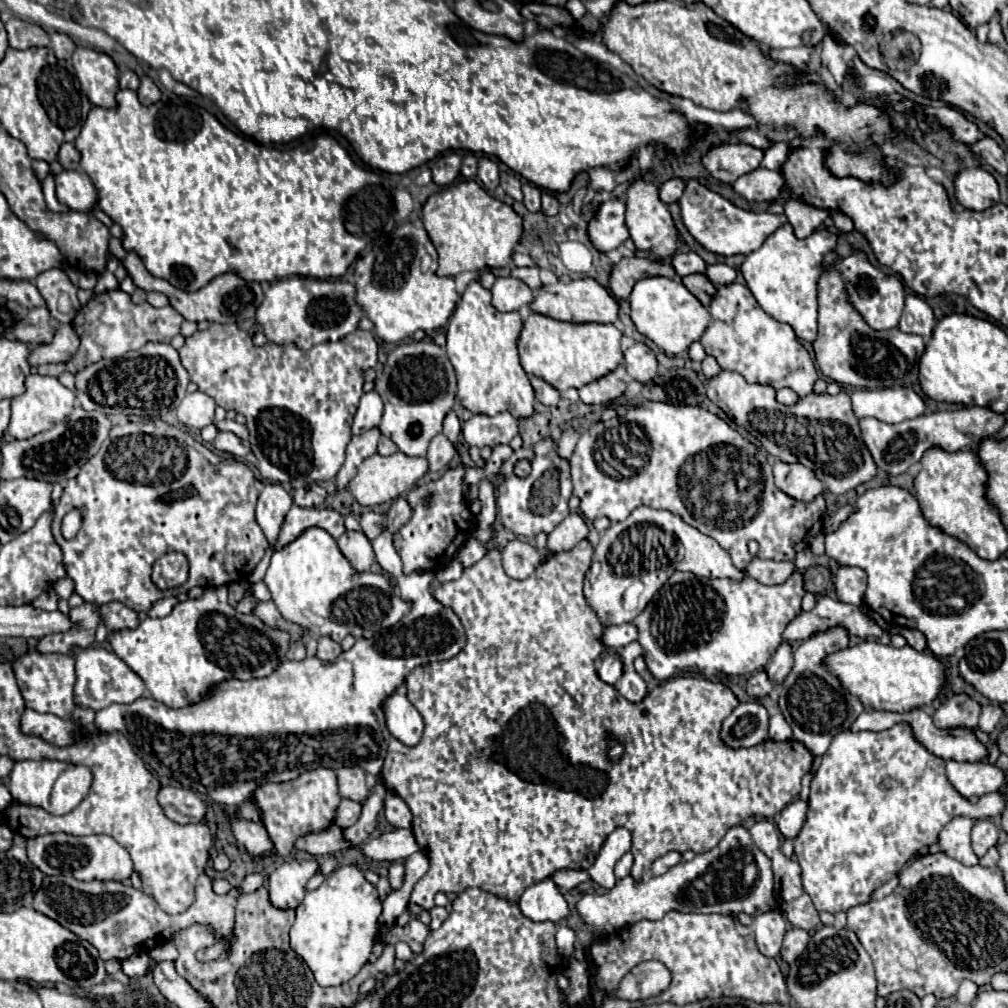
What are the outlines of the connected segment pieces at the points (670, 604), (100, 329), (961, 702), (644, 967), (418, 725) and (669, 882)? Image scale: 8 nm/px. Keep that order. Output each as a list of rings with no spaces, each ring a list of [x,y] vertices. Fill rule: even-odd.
[[[674,572],[632,624],[638,628],[638,642],[644,648],[646,666],[658,680],[692,672],[702,676],[712,676],[716,672],[742,676],[748,672],[758,672],[768,664],[770,656],[782,644],[780,634],[784,626],[796,618],[796,614],[800,614],[800,600],[804,594],[806,590],[802,586],[800,572],[794,572],[786,582],[776,586],[760,584],[748,576],[742,580],[712,580],[698,578],[692,572]]]
[[[122,290],[96,294],[86,306],[82,306],[78,310],[78,314],[72,322],[74,332],[80,338],[80,346],[74,352],[74,356],[68,362],[44,364],[38,368],[38,374],[42,374],[42,376],[60,376],[62,372],[76,374],[98,360],[118,358],[118,356],[124,356],[126,352],[138,350],[146,342],[170,342],[176,334],[180,334],[182,320],[184,318],[172,306],[154,308],[148,302],[132,304],[130,296]]]
[[[964,692],[962,694],[952,694],[946,702],[942,702],[932,718],[934,718],[934,724],[940,726],[940,728],[956,728],[956,726],[970,726],[976,730],[976,736],[980,742],[988,744],[990,736],[980,732],[976,722],[978,722],[978,716],[980,716],[980,704],[976,700],[972,700],[970,696],[966,696]]]
[[[642,962],[624,976],[616,990],[616,996],[624,1000],[646,1000],[662,994],[670,986],[670,982],[672,974],[662,962]]]
[[[402,690],[390,694],[382,704],[386,726],[392,736],[396,736],[406,746],[414,746],[420,740],[420,734],[424,730],[424,722],[418,714],[418,710],[408,702],[406,694]]]
[[[732,826],[726,836],[710,852],[698,854],[690,862],[672,866],[662,876],[652,876],[648,882],[626,876],[604,894],[582,894],[576,902],[576,910],[584,924],[592,928],[592,934],[602,936],[614,928],[630,926],[640,920],[660,920],[666,912],[696,912],[696,914],[732,914],[746,912],[750,916],[772,910],[774,900],[774,876],[772,864],[766,854],[752,844],[752,836],[744,826]]]

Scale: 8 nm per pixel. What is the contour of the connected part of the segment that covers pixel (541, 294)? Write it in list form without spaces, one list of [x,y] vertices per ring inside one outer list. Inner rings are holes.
[[[578,278],[578,280],[570,280],[568,284],[556,282],[554,286],[542,286],[536,292],[536,298],[530,304],[530,308],[534,312],[550,316],[554,320],[574,322],[574,324],[584,324],[584,322],[614,324],[618,320],[618,300],[614,300],[608,294],[608,290],[592,278]]]

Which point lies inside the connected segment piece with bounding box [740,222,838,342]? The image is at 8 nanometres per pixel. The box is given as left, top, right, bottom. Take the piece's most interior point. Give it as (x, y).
(783, 273)

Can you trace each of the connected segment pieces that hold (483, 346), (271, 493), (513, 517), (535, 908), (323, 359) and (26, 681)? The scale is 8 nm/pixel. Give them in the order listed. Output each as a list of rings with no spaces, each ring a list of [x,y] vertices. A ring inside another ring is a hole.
[[[472,280],[448,320],[444,350],[456,372],[456,396],[472,414],[494,416],[498,412],[510,412],[514,418],[528,418],[534,412],[534,390],[520,366],[516,350],[522,318],[518,312],[498,312],[490,300],[490,290],[478,280]]]
[[[266,484],[264,490],[260,492],[258,506],[256,506],[256,522],[266,534],[270,548],[276,546],[280,526],[290,506],[292,506],[292,498],[280,484]]]
[[[544,438],[534,444],[532,472],[526,478],[510,476],[498,488],[498,510],[502,524],[526,538],[534,538],[538,532],[550,534],[568,514],[568,500],[572,496],[570,464],[558,456],[558,442],[554,438]]]
[[[552,878],[526,888],[518,900],[518,906],[522,914],[534,922],[558,922],[568,916],[568,904]]]
[[[210,324],[208,330],[186,338],[186,344],[180,348],[180,358],[200,392],[210,394],[224,410],[246,416],[250,446],[258,458],[258,470],[266,480],[286,482],[288,476],[290,480],[326,482],[334,478],[344,464],[344,450],[352,438],[352,414],[362,396],[364,370],[376,366],[378,344],[372,332],[356,330],[338,342],[316,344],[312,350],[300,350],[292,344],[280,346],[274,342],[254,346],[252,336],[236,324]]]
[[[26,652],[24,656],[18,656],[12,660],[12,672],[16,676],[18,688],[26,700],[26,708],[32,708],[36,712],[50,712],[58,718],[70,718],[72,716],[72,694],[76,684],[76,672],[74,672],[76,658],[72,654],[42,654],[42,652]]]

